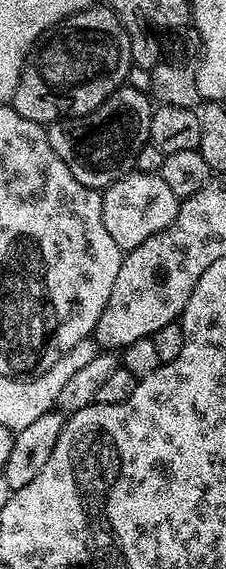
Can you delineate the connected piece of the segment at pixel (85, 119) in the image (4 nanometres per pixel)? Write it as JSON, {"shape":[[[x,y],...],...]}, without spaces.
{"shape":[[[121,86],[98,110],[70,120],[53,120],[47,125],[50,146],[54,146],[54,154],[70,166],[70,174],[74,174],[82,186],[103,190],[135,169],[138,150],[149,143],[153,109],[148,92]]]}

